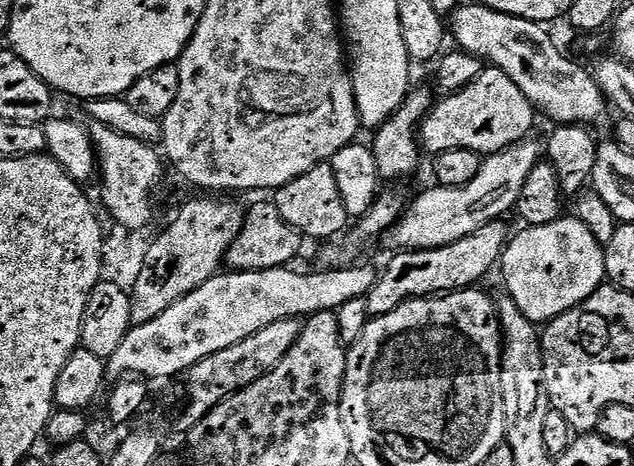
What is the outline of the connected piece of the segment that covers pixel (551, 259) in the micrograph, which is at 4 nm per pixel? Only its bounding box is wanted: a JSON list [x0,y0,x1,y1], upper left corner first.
[501,216,607,324]

